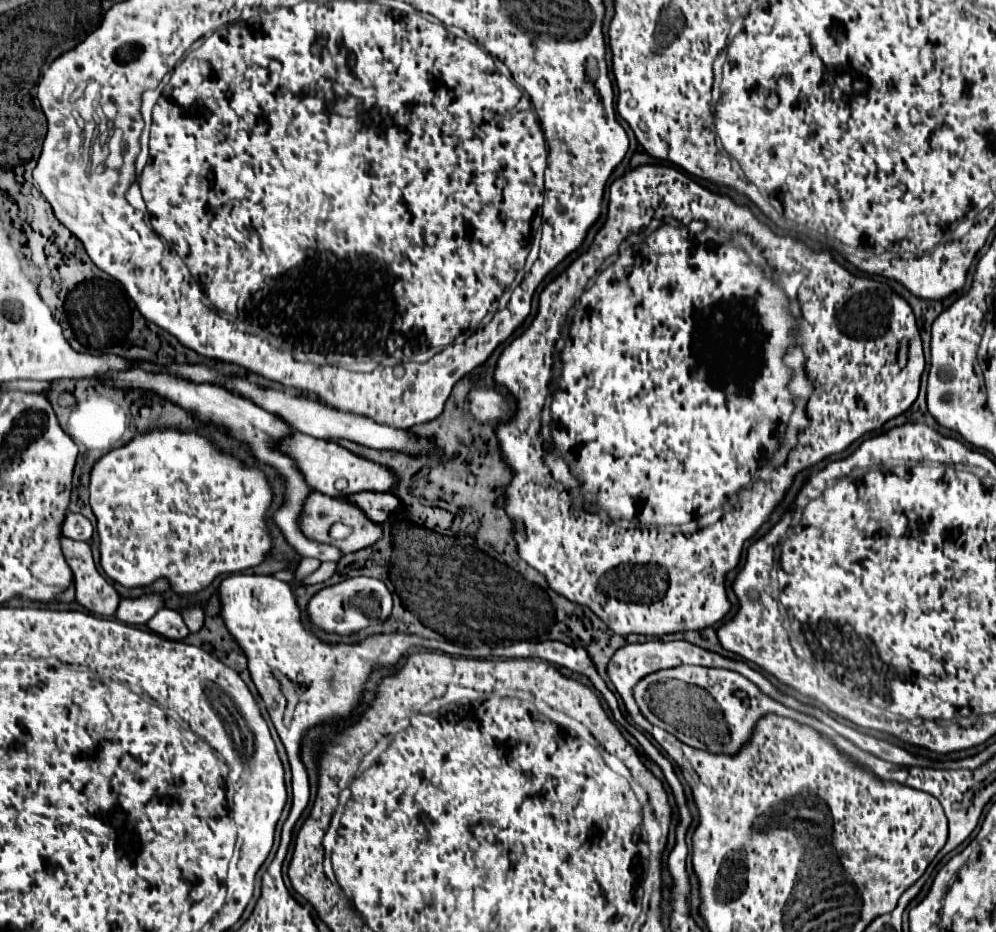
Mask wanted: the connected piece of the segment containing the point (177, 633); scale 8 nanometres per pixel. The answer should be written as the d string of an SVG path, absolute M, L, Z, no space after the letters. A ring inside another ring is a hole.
M162 609L150 619L150 629L166 639L183 640L189 635L189 630L185 625L180 613L172 609Z

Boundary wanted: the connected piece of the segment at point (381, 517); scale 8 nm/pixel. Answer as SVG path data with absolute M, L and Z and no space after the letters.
M356 493L356 497L346 497L346 501L352 501L374 523L384 523L388 521L388 511L402 509L400 501L390 493Z

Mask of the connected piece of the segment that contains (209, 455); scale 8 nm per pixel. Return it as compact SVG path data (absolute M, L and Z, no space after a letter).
M162 429L162 431L150 431L146 435L138 435L128 445L112 449L104 457L100 457L90 475L90 505L98 517L100 565L108 577L122 583L128 589L144 587L160 577L166 577L180 597L192 597L222 573L238 573L244 571L246 567L260 565L264 555L270 551L270 537L266 531L266 519L268 519L266 509L270 505L270 499L272 499L272 487L268 485L260 467L250 467L250 469L242 467L240 461L222 455L206 437L200 437L196 433L178 433L176 429Z

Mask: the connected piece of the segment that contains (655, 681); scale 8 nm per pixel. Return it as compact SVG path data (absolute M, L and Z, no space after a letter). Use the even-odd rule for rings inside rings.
M678 665L654 671L636 683L634 699L640 713L652 725L672 733L690 747L708 749L712 753L736 753L762 715L772 711L788 717L794 711L766 695L740 673L702 665Z

